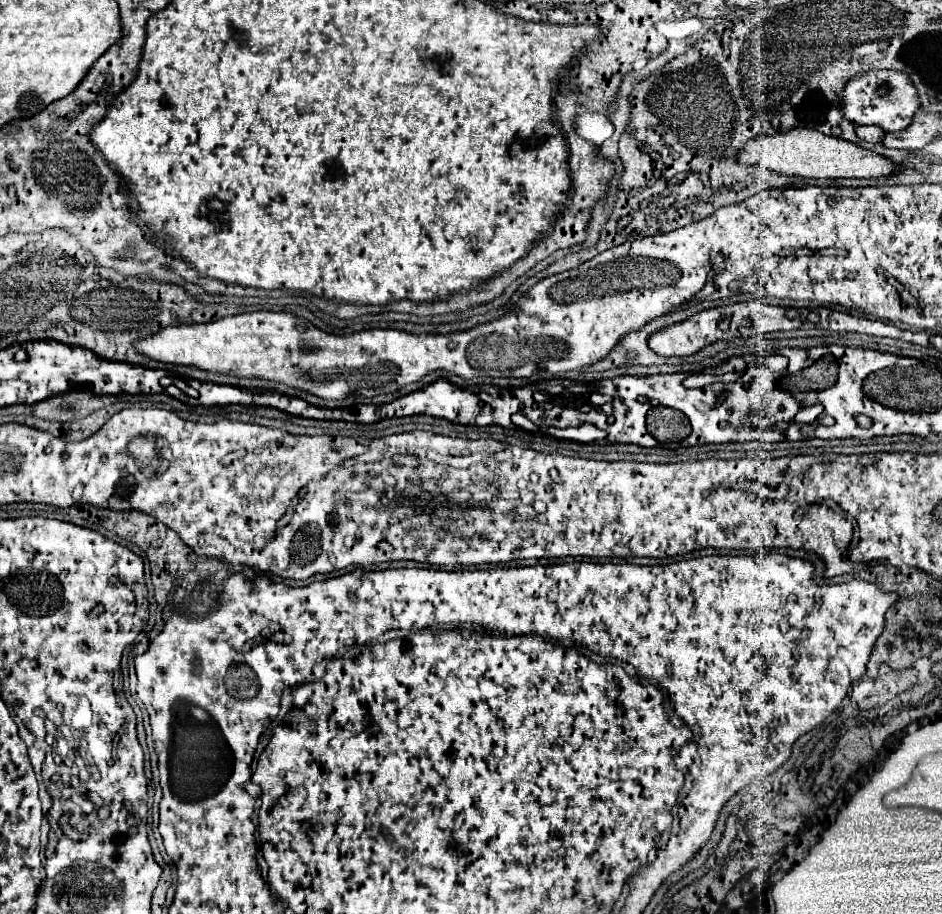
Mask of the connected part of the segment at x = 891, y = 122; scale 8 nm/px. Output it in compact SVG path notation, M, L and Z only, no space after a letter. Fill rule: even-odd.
M871 71L861 77L855 77L845 85L841 97L841 111L845 119L853 121L855 125L879 125L885 131L901 131L903 127L907 127L919 105L921 103L915 95L915 89L911 87L911 81L907 81L907 75L899 75L895 71ZM879 85L887 85L889 93L879 95L877 93ZM861 89L867 91L861 95Z

